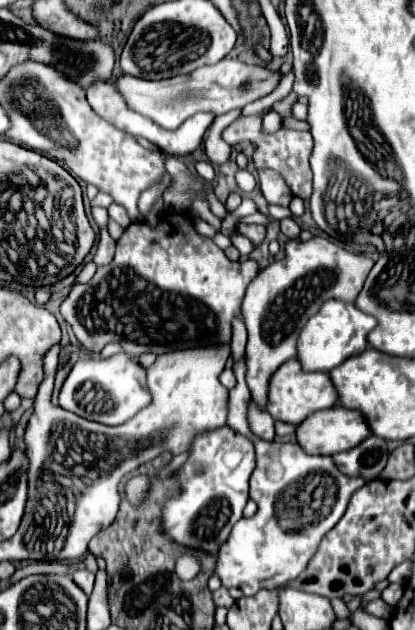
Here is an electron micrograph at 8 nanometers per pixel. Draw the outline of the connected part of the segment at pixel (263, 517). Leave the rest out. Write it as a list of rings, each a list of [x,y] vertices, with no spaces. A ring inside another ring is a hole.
[[[245,359],[233,365],[233,373],[237,377],[237,385],[229,391],[227,425],[235,433],[251,439],[255,445],[257,465],[249,481],[249,497],[259,505],[259,509],[251,519],[235,523],[227,545],[219,551],[215,575],[221,579],[223,587],[239,587],[245,597],[253,597],[261,589],[273,591],[275,587],[295,581],[307,569],[325,533],[343,517],[351,493],[365,485],[367,479],[343,475],[337,471],[331,457],[309,455],[297,443],[269,443],[259,439],[249,429],[247,419],[251,395],[245,383]],[[279,517],[295,517],[295,531],[285,531],[277,521]]]

